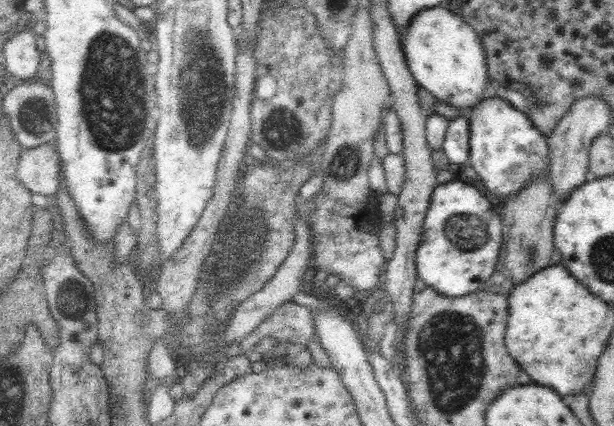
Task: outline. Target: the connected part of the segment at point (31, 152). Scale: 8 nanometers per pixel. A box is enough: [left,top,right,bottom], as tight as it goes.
[17,142,61,196]

